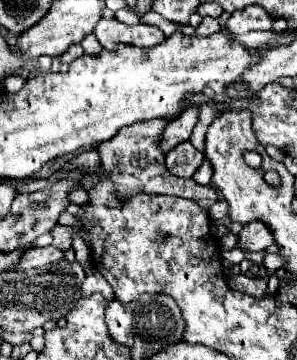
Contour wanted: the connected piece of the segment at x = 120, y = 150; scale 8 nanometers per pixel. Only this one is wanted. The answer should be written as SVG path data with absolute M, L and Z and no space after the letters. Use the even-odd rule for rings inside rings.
M153 119L151 123L133 123L131 127L123 127L123 131L119 131L109 141L99 143L99 171L107 171L121 197L129 197L135 193L163 193L173 197L187 197L199 203L203 209L209 209L217 201L217 191L211 185L199 185L195 179L179 179L167 171L163 163L163 151L159 147L161 133L167 125L169 123L163 123L163 119Z

